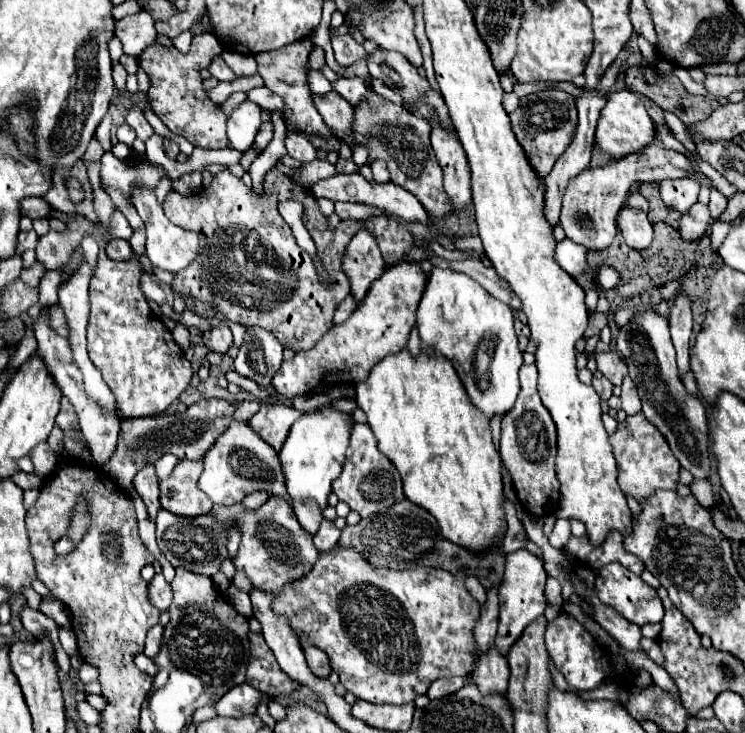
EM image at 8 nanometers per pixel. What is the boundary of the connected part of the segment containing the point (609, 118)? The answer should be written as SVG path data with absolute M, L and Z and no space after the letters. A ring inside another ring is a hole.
M619 90L619 92L613 92L607 98L607 104L601 110L601 118L599 118L597 132L595 132L595 142L609 156L623 158L623 156L627 156L631 152L637 152L641 148L645 148L647 144L651 144L653 132L655 132L655 124L649 118L643 100L635 92Z

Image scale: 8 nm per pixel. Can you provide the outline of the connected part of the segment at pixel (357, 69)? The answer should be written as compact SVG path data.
M365 54L361 60L357 60L355 64L351 64L351 66L343 66L341 70L337 70L335 74L339 76L339 78L367 78L369 76L369 70L367 70L367 58L369 58L371 54Z

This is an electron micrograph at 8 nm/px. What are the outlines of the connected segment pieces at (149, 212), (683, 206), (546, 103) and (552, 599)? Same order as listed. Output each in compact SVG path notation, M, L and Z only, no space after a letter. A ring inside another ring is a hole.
M135 182L131 186L131 202L137 208L141 220L145 222L145 228L147 228L147 258L151 260L151 264L159 266L159 268L167 268L169 272L179 272L179 270L187 268L189 262L195 260L195 256L201 250L199 236L195 232L175 226L171 220L165 218L165 212L161 208L161 204L157 202L155 190L151 186L143 186L143 184Z
M689 174L677 180L663 180L661 182L661 198L665 206L685 214L699 196L699 182Z
M541 90L535 94L523 96L519 100L517 110L513 110L509 118L511 118L513 134L521 144L523 152L527 154L529 164L533 166L539 178L545 178L553 170L557 158L567 150L567 146L573 140L575 126L577 126L575 98L563 90Z
M549 576L549 578L547 578L545 596L547 596L547 602L549 602L549 604L557 604L557 606L561 606L561 604L563 604L561 584L559 584L559 580L557 580L557 578L553 578L553 576Z

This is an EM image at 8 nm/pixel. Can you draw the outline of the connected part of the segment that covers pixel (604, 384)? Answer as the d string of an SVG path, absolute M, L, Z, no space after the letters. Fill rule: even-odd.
M595 372L595 374L593 374L593 388L595 388L595 392L597 392L603 400L609 400L609 398L611 398L613 384L611 384L601 372Z

